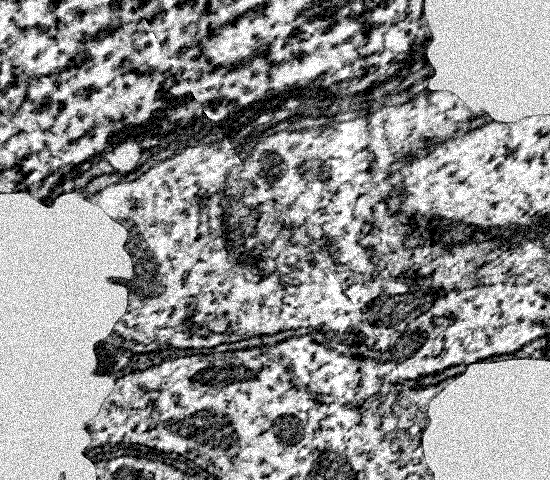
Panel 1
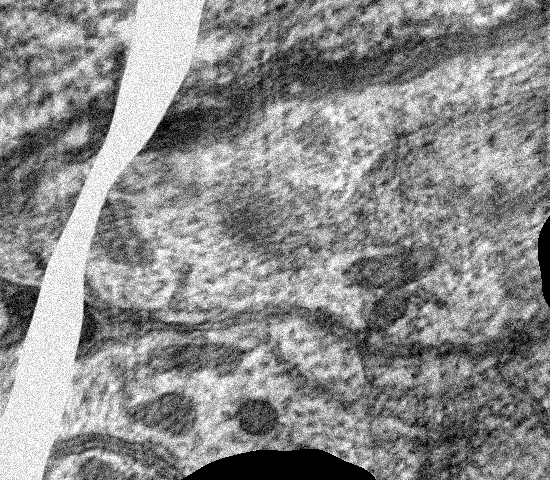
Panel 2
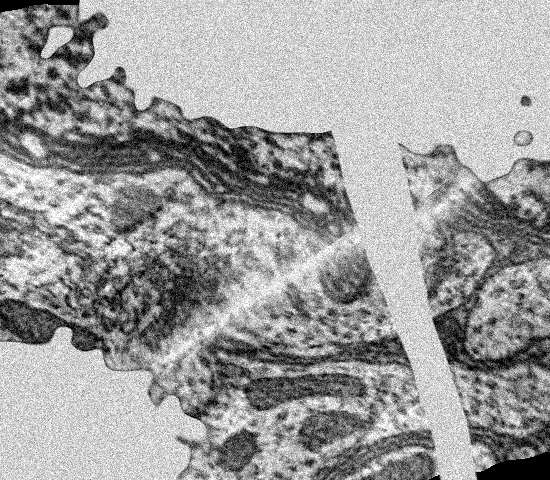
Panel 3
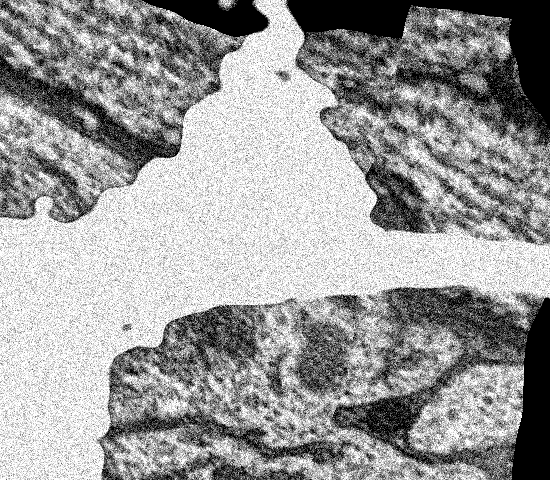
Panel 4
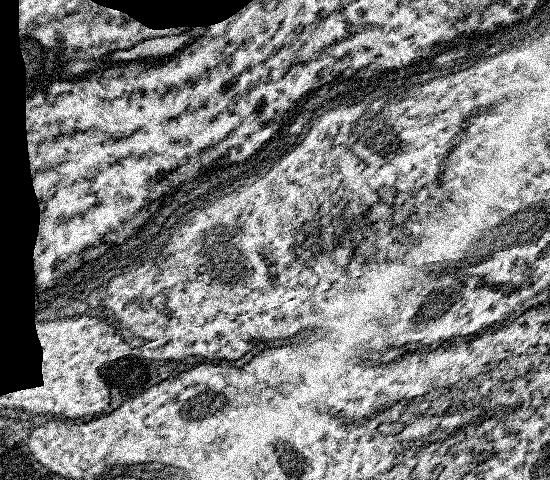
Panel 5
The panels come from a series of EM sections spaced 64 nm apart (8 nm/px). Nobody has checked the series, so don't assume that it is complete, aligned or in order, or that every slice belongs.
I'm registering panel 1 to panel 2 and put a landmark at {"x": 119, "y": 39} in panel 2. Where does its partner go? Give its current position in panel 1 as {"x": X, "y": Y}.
{"x": 158, "y": 71}

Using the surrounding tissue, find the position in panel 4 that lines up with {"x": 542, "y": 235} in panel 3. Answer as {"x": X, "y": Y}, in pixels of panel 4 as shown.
{"x": 519, "y": 334}

